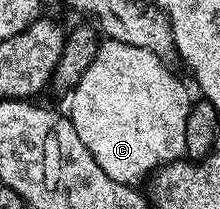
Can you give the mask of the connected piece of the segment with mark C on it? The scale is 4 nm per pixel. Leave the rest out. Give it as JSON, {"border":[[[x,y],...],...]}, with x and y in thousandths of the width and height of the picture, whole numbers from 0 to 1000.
{"border":[[[477,182],[445,206],[414,316],[395,316],[377,373],[309,464],[305,550],[341,603],[341,641],[414,718],[432,775],[468,794],[468,833],[523,871],[618,885],[623,861],[655,866],[718,794],[836,751],[836,622],[877,469],[782,344],[686,239]]]}

